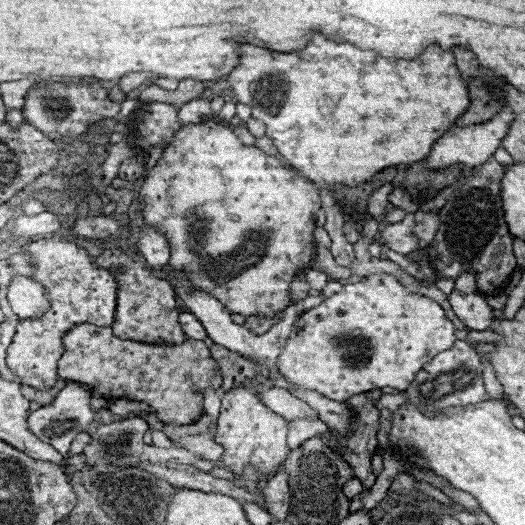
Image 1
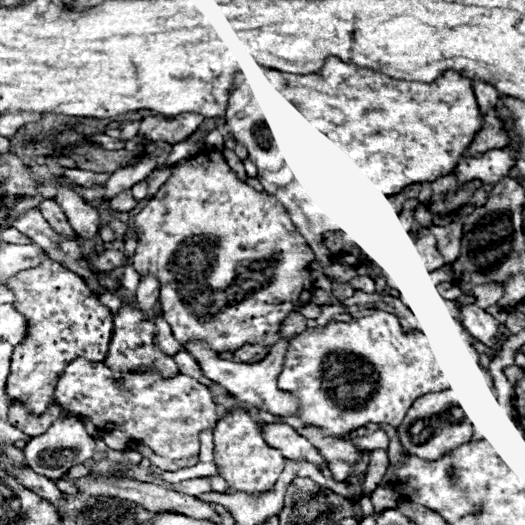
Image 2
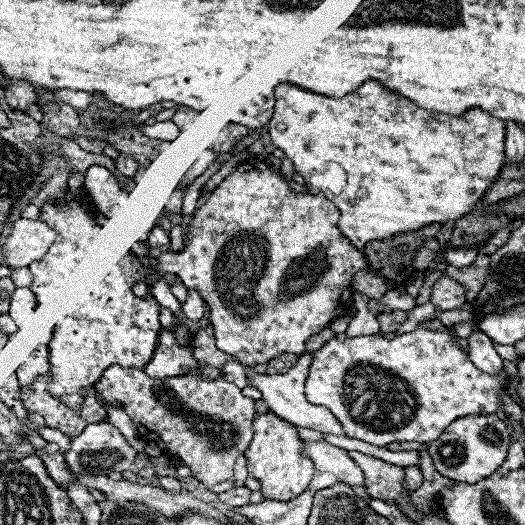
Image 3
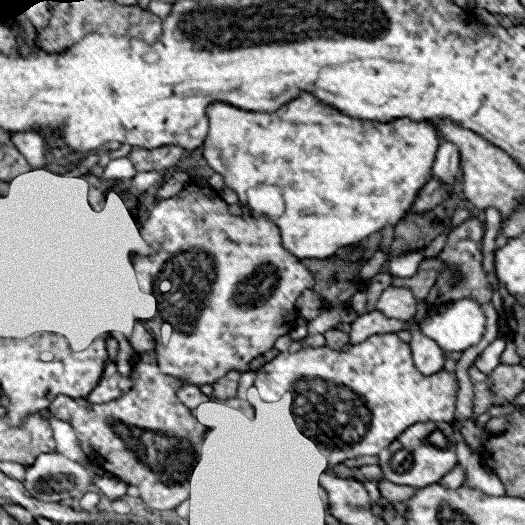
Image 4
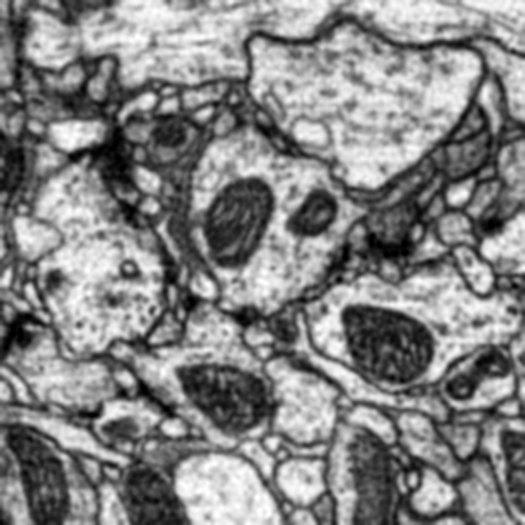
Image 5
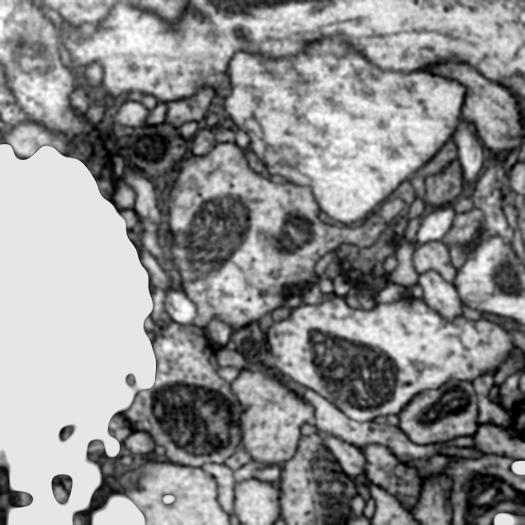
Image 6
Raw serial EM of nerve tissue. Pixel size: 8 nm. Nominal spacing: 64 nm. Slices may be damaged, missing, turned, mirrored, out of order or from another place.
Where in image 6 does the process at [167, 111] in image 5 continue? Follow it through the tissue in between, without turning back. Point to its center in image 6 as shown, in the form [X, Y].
[156, 116]

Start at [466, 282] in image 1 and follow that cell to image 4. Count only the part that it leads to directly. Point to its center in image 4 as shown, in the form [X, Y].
[457, 327]

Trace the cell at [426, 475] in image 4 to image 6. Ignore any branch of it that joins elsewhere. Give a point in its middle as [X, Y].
[434, 417]

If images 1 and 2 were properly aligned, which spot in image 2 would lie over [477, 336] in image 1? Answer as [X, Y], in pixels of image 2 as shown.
[495, 357]

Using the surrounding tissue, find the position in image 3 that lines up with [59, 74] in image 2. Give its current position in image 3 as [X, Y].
[102, 59]

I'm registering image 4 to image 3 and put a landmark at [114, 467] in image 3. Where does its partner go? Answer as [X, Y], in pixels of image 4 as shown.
[64, 494]

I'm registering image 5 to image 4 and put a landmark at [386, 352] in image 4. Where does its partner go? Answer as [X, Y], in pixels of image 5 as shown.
[441, 280]

